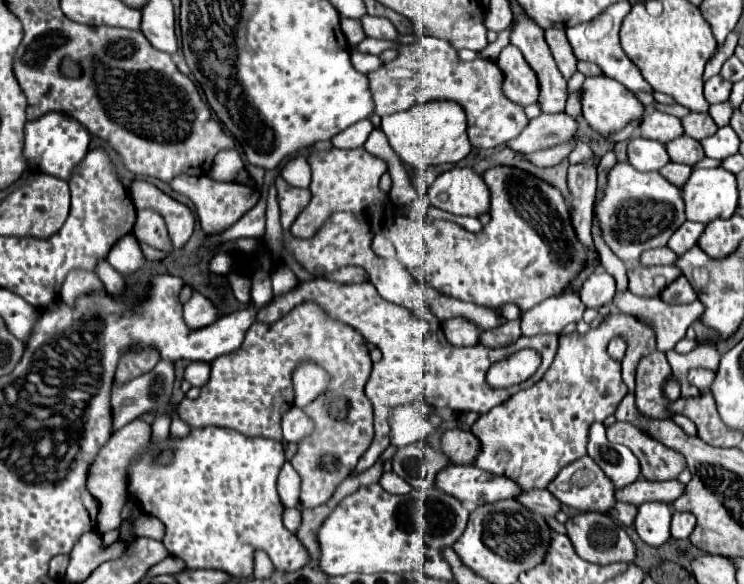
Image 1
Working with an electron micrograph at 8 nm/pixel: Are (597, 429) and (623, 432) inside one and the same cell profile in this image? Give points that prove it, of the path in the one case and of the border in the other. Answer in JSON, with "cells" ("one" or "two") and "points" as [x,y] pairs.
{"cells":"two","points":[[605,427],[606,438],[610,442],[623,444],[634,453],[634,456],[638,459],[640,465],[640,478]]}

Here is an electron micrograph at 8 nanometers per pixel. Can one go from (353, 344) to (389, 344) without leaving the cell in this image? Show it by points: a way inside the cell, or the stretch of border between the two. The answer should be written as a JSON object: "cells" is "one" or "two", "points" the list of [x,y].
{"cells":"two","points":[[317,304],[332,320],[342,322],[342,324],[354,328],[366,340],[367,345],[371,347]]}

